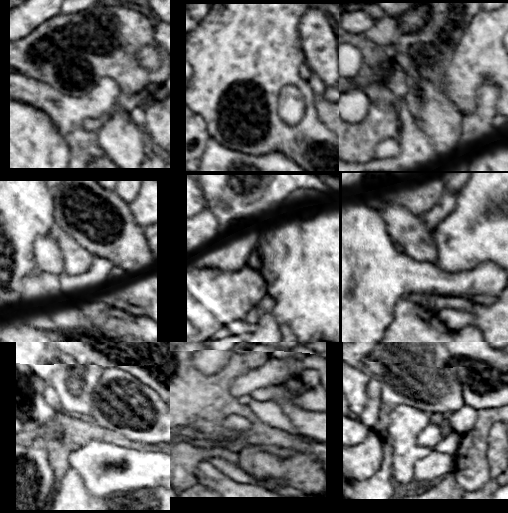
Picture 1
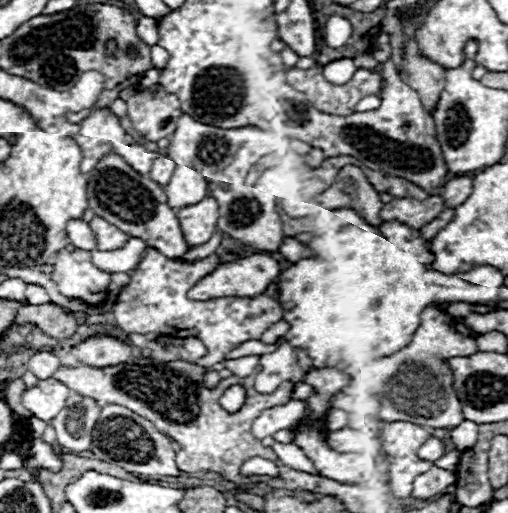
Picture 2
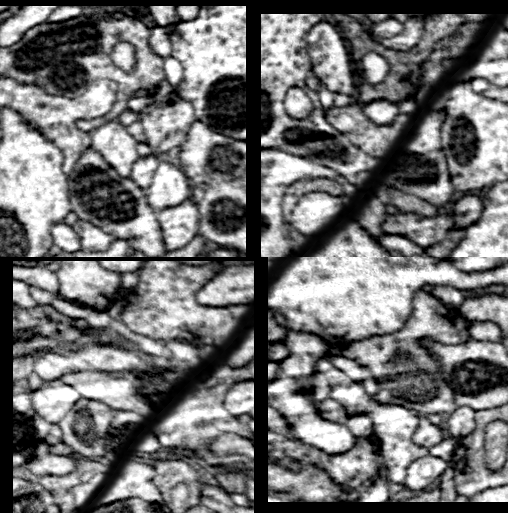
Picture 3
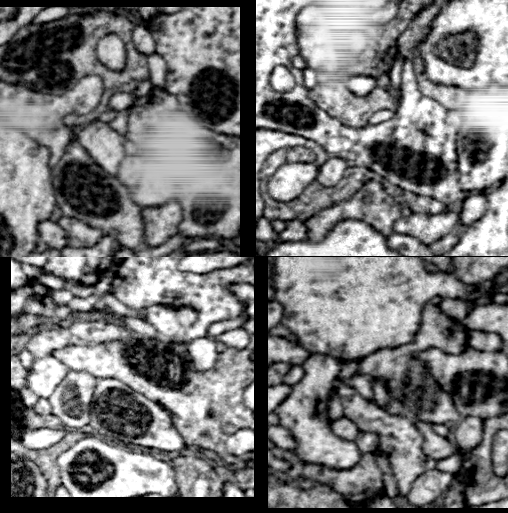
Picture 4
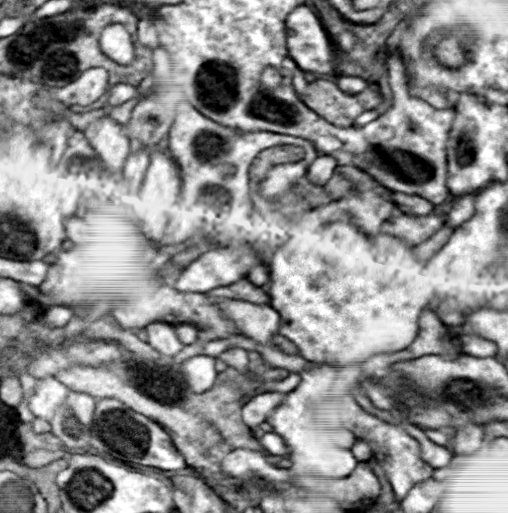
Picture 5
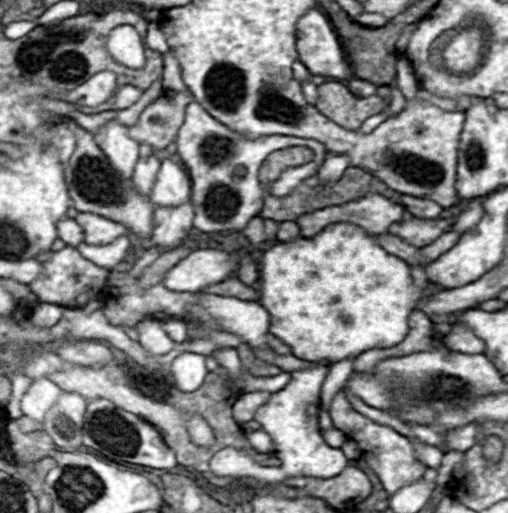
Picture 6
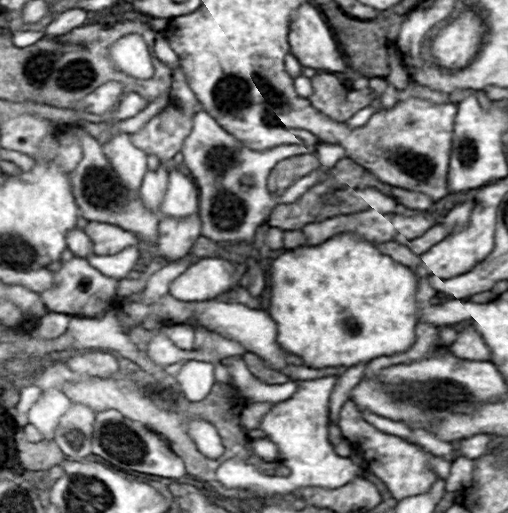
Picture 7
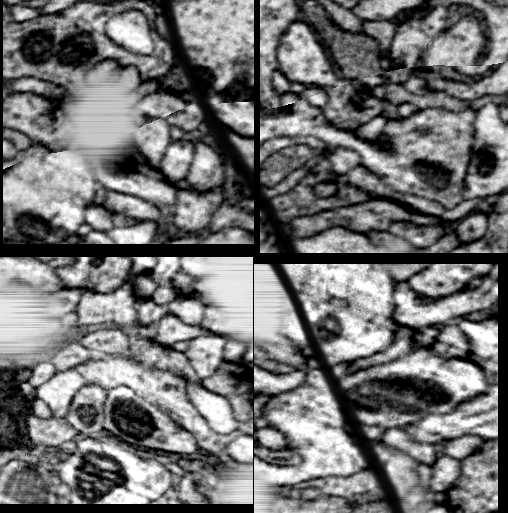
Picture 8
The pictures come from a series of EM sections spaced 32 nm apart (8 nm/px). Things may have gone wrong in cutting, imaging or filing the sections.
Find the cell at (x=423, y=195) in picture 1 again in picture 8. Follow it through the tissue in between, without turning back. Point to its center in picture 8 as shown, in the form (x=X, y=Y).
(x=422, y=237)

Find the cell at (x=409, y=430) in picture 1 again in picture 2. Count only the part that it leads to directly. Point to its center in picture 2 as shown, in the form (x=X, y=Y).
(x=403, y=439)

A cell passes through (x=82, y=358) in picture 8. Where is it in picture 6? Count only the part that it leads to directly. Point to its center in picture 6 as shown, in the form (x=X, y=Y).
(x=38, y=367)

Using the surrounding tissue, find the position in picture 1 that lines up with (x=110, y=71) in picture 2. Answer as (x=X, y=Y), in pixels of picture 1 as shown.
(x=128, y=78)

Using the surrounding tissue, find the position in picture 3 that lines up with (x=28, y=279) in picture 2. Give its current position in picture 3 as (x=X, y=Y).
(x=31, y=276)

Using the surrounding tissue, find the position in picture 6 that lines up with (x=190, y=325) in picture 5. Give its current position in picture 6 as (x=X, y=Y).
(x=180, y=323)

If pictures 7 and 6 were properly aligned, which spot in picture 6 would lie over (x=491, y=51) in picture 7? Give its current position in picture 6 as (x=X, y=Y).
(x=499, y=60)

